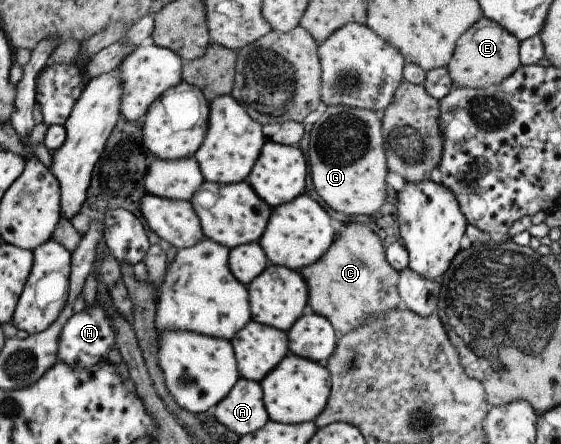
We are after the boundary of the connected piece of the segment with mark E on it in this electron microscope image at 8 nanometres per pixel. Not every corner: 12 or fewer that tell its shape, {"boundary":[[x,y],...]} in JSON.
{"boundary":[[481,17],[458,37],[454,86],[497,85],[521,65],[520,42]]}

